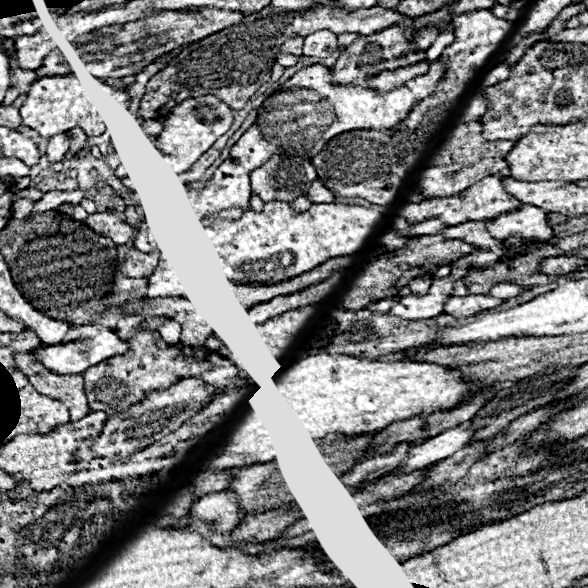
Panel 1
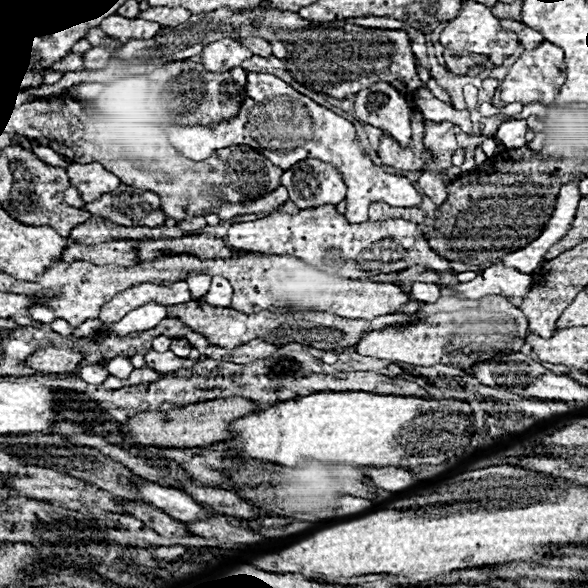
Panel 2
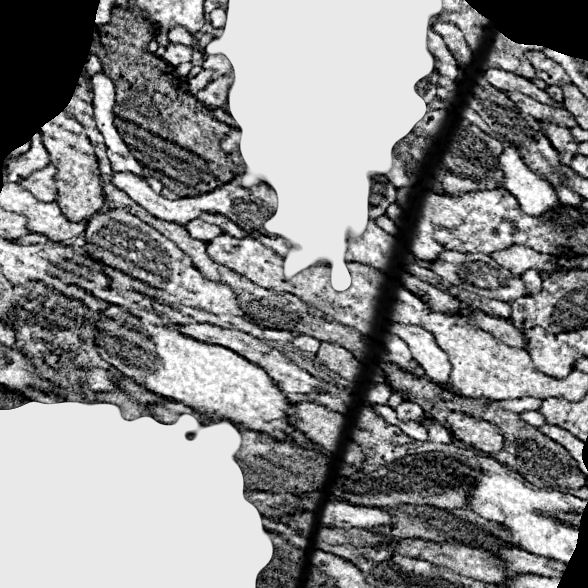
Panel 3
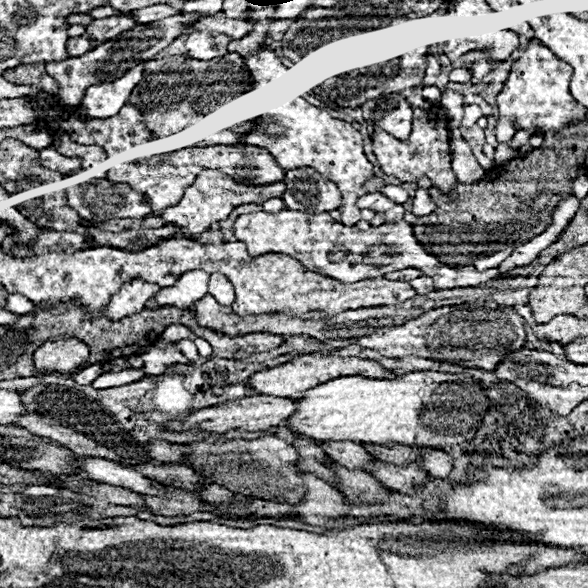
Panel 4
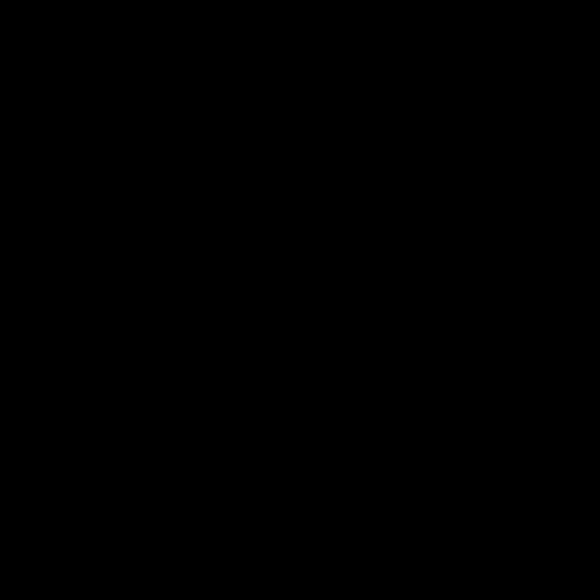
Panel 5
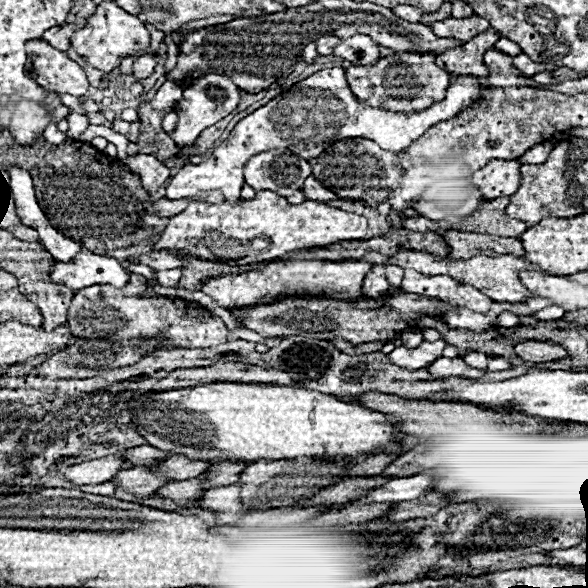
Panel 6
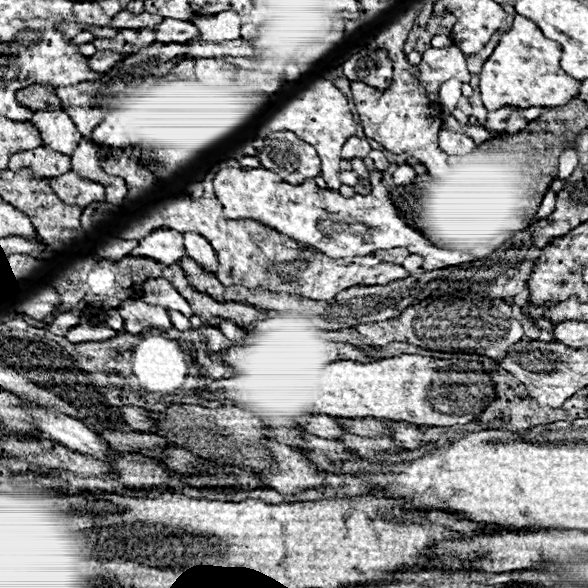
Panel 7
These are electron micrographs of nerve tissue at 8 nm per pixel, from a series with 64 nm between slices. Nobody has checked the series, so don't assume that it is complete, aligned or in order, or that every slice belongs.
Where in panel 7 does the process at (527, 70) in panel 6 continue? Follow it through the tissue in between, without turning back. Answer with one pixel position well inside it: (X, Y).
(100, 63)

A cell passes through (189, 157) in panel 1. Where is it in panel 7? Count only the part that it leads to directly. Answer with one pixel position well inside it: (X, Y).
(374, 68)

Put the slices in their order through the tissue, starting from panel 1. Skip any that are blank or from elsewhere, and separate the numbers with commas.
1, 6, 2, 3, 4, 7

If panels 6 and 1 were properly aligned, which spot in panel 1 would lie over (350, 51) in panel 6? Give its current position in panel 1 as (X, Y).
(319, 46)

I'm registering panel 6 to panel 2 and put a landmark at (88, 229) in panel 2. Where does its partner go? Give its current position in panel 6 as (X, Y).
(503, 220)

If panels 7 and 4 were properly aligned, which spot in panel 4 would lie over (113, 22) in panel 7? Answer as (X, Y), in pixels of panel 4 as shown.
(102, 3)

